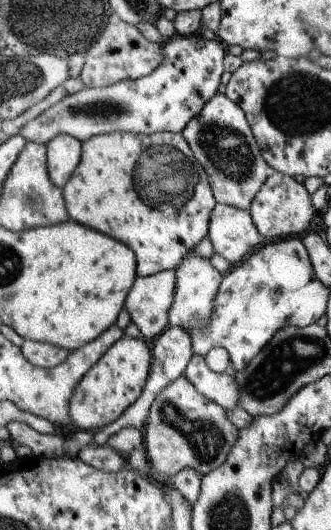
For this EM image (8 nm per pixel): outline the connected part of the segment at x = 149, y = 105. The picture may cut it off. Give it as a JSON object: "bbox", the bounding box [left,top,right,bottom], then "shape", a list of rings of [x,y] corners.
{"bbox":[17,32,226,145],"shape":[[[174,32],[166,42],[159,44],[159,64],[145,76],[135,80],[120,80],[106,87],[83,87],[80,91],[65,95],[57,104],[50,106],[39,116],[31,119],[17,134],[26,141],[45,145],[57,134],[68,134],[78,141],[84,141],[103,133],[126,132],[133,134],[180,133],[190,118],[196,117],[219,86],[221,64],[226,47],[217,39],[207,40],[199,32],[183,36]]]}

